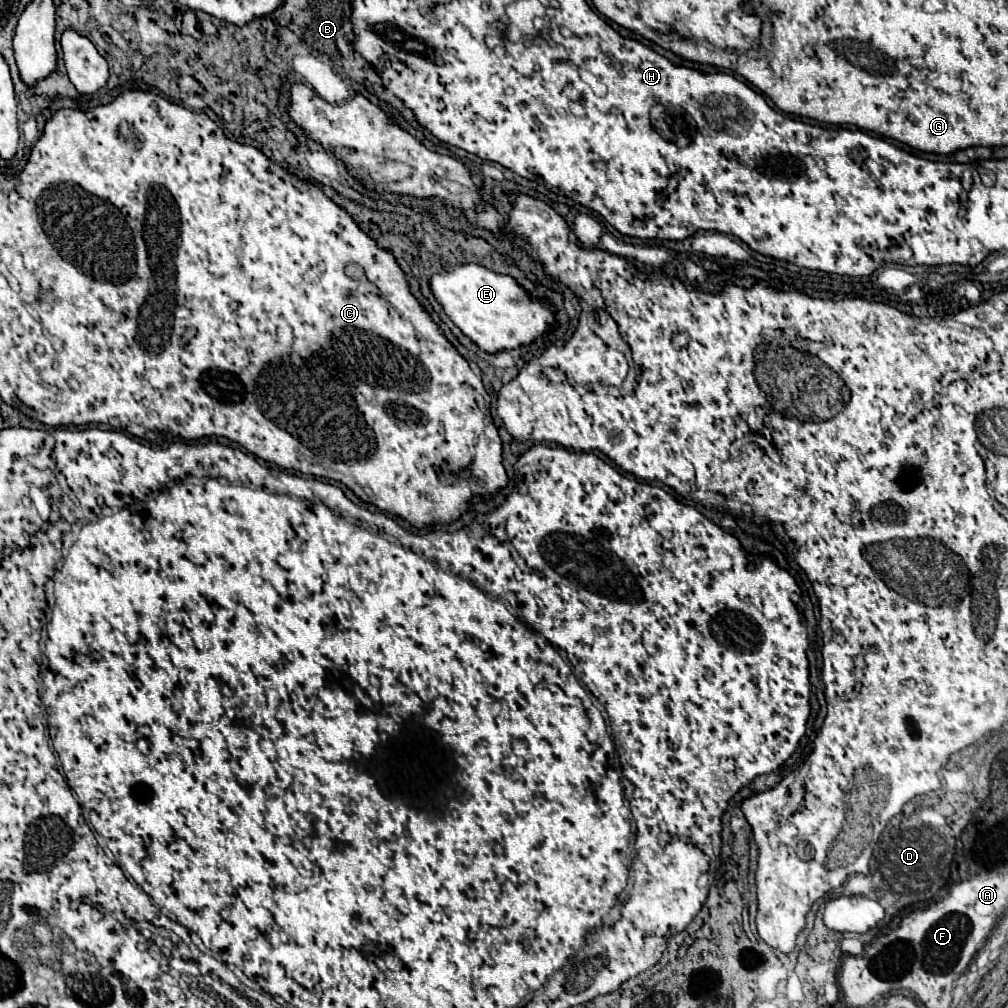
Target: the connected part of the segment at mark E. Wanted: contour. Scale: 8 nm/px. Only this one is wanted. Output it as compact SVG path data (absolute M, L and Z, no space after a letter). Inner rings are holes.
M468 263L450 271L440 271L430 277L430 291L450 317L450 321L482 351L498 353L532 343L548 327L552 327L554 313L546 303L528 299L526 291L508 275L498 275L482 265Z

